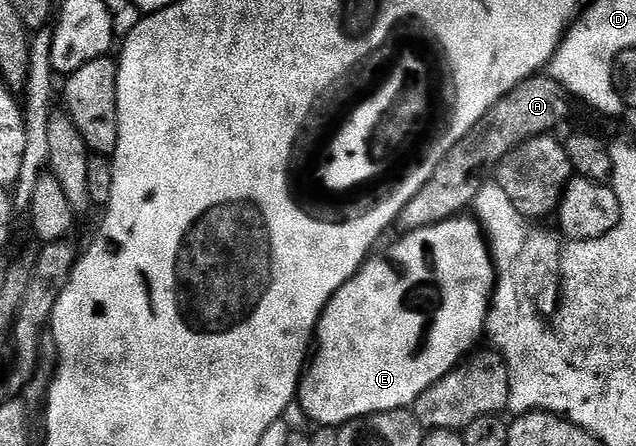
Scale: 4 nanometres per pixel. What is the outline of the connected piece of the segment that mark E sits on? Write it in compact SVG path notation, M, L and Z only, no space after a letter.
M459 215L448 219L444 223L436 223L432 227L417 229L411 233L399 236L399 241L387 251L386 257L374 255L358 270L356 276L348 279L340 291L332 295L322 313L322 319L316 330L316 352L305 370L296 394L297 404L315 422L318 427L341 427L347 421L354 421L358 417L367 417L373 413L383 413L389 409L405 409L413 406L414 400L432 383L436 383L444 375L448 375L475 348L478 340L483 340L486 322L492 313L492 298L496 284L494 272L494 258L490 255L490 247L484 236L484 230L477 220L470 215Z

